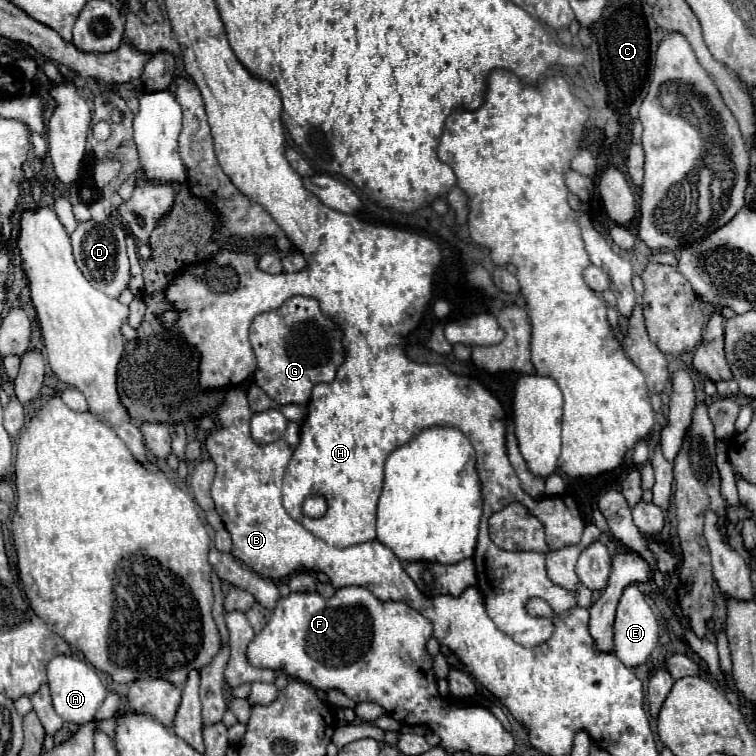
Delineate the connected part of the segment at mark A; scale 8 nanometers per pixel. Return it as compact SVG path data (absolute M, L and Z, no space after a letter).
M57 655L47 665L47 677L49 677L49 689L53 697L53 707L63 721L71 721L77 725L85 725L95 719L97 709L101 707L101 701L107 695L107 689L103 687L101 679L97 677L95 669L87 665L83 659Z

